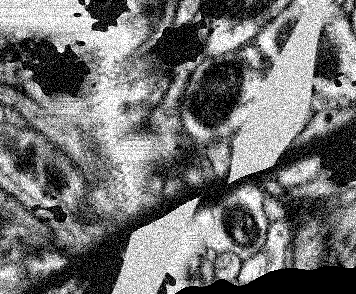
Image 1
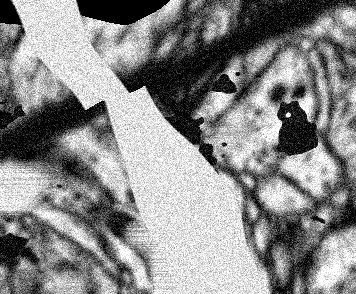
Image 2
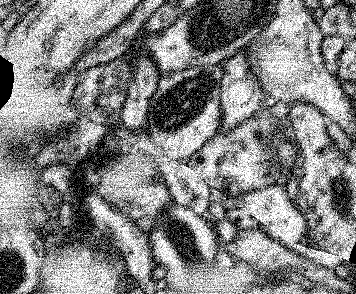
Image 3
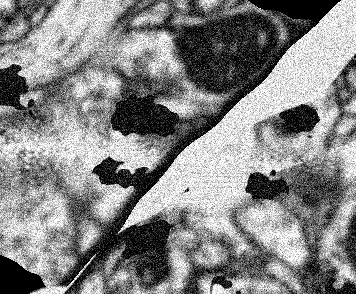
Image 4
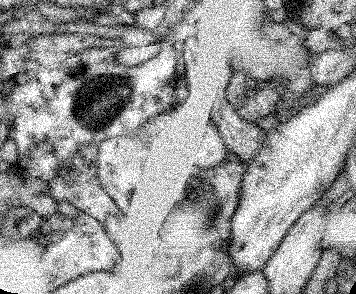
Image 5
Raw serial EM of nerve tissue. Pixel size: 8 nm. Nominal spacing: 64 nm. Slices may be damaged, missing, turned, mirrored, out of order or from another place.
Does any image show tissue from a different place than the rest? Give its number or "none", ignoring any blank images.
5

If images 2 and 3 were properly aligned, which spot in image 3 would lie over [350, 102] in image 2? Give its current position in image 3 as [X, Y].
[320, 161]

